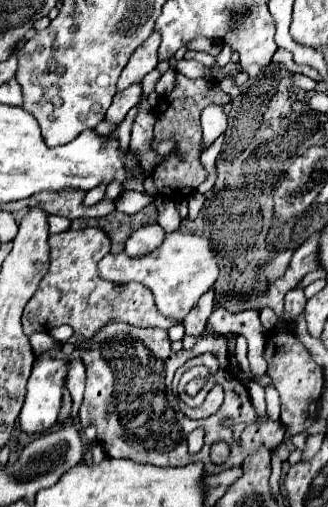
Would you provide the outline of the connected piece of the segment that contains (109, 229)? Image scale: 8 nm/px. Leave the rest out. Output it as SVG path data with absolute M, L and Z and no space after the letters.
M150 203L148 207L138 211L136 215L126 215L126 213L114 211L114 213L106 215L106 217L102 217L102 219L76 219L76 221L72 221L72 229L98 227L98 229L106 231L106 235L110 237L110 241L112 241L110 251L120 253L124 249L124 243L130 237L130 233L144 227L144 225L156 223L156 217L158 217L156 205Z

